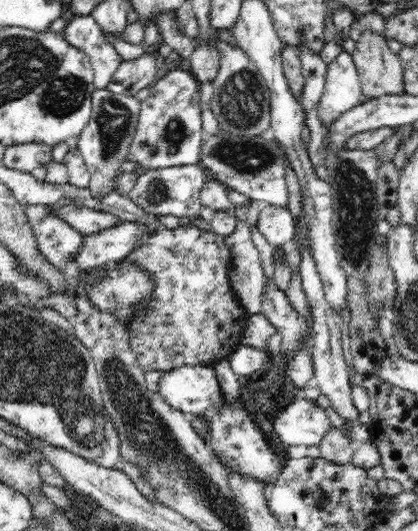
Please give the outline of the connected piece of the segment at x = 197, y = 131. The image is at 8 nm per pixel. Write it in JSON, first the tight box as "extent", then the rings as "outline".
{"extent":[128,70,205,170],"outline":[[[171,70],[150,87],[150,96],[141,102],[137,133],[129,149],[128,161],[137,162],[149,170],[200,165],[205,133],[201,128],[204,108],[200,85],[195,77],[183,70]]]}

